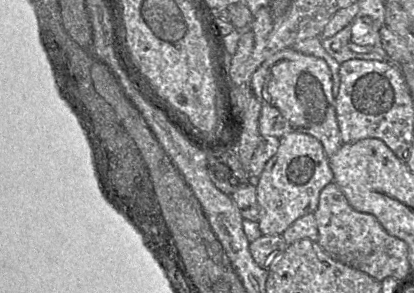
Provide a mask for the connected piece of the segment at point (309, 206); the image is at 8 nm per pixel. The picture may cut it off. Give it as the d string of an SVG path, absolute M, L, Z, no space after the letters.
M296 132L281 137L276 154L266 163L256 184L260 206L257 223L262 235L281 235L295 220L314 213L321 190L331 182L333 172L329 157L319 140L309 134Z

